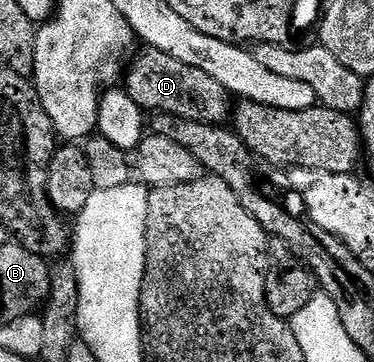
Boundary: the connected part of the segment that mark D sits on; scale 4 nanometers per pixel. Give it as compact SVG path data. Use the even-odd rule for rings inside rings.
M148 46L140 50L142 52L138 51L132 57L124 73L123 87L146 114L162 112L168 116L187 118L191 122L218 126L224 125L230 119L231 93L222 84L215 82L211 74L203 74L203 70L187 66L187 62L179 62L179 58L163 54L163 50L155 50Z

